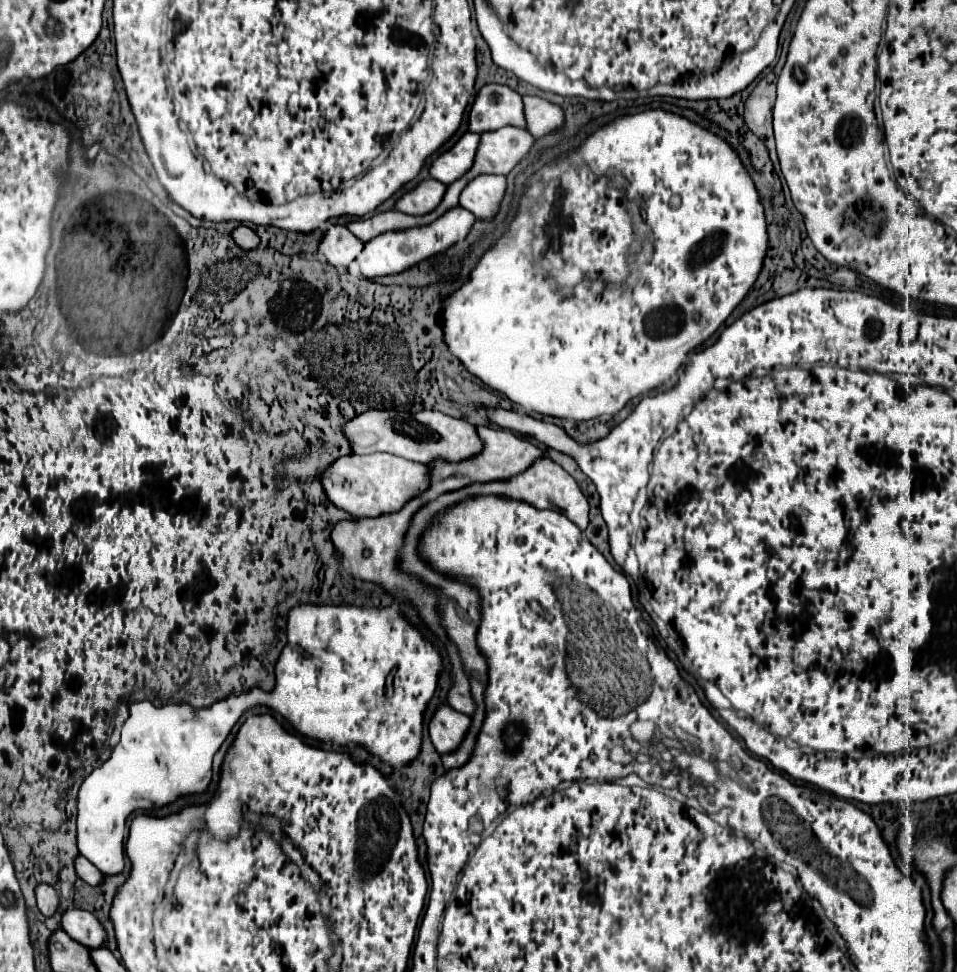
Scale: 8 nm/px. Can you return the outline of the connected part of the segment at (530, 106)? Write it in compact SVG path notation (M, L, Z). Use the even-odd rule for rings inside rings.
M531 95L523 97L523 105L525 105L527 131L533 137L541 137L551 129L563 125L563 111L559 105L553 105L541 97L531 97Z

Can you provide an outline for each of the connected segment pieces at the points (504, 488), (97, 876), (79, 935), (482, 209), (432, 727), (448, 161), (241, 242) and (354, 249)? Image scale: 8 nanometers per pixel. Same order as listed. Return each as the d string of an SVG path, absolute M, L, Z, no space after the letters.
M539 457L529 469L525 469L525 473L517 473L517 477L509 477L509 481L489 481L489 483L477 483L477 485L467 485L467 489L461 489L461 499L467 495L483 495L483 493L497 493L497 495L507 495L513 499L521 499L527 501L531 505L535 505L537 509L553 509L553 511L561 511L565 513L565 517L569 517L575 525L581 527L581 531L587 527L589 523L589 503L587 497L581 493L579 485L575 483L575 479L561 467L557 465L553 459L549 457Z
M83 855L75 857L75 871L77 871L77 877L81 877L89 885L97 885L103 881L103 873L91 861L87 861Z
M75 907L65 909L61 915L61 927L69 937L73 937L85 947L99 947L105 941L103 927L95 919L95 915L83 909L75 909Z
M481 175L467 183L461 191L459 205L469 209L479 219L491 219L499 211L499 201L505 193L503 175Z
M441 703L429 721L429 737L435 745L435 749L439 753L457 749L465 731L469 729L469 723L471 723L469 715L455 711L447 703Z
M463 133L459 141L453 145L453 149L443 151L429 167L429 173L433 179L449 185L451 181L459 179L471 165L473 165L473 155L479 143L477 133Z
M245 225L235 227L235 229L231 231L231 237L233 237L233 241L235 241L239 247L243 247L243 249L255 249L255 247L259 245L259 237L255 235L255 231L251 231L251 229L245 227Z
M329 225L319 241L317 253L333 267L345 269L363 249L363 241L357 239L345 225Z

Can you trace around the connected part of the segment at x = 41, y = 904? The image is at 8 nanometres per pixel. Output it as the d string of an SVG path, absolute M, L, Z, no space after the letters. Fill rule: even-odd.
M39 883L35 887L35 899L37 899L37 907L39 911L45 915L45 917L51 917L57 909L57 903L59 903L59 897L55 893L55 889L47 883Z

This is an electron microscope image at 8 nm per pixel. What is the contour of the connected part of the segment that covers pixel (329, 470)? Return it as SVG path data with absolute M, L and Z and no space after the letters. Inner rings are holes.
M389 453L373 455L345 455L325 467L321 475L321 485L327 499L351 513L353 517L377 517L401 509L411 497L427 489L427 467L423 463L413 463Z

